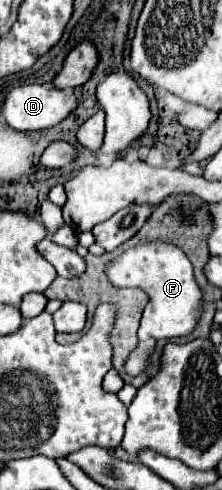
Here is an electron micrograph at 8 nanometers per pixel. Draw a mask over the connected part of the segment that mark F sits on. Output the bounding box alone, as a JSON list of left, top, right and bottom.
[104,241,204,377]

